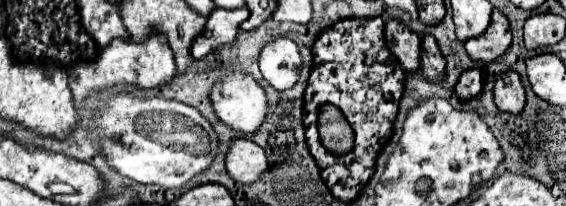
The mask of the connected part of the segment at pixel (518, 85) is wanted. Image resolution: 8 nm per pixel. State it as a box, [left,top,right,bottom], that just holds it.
[495,71,525,113]

